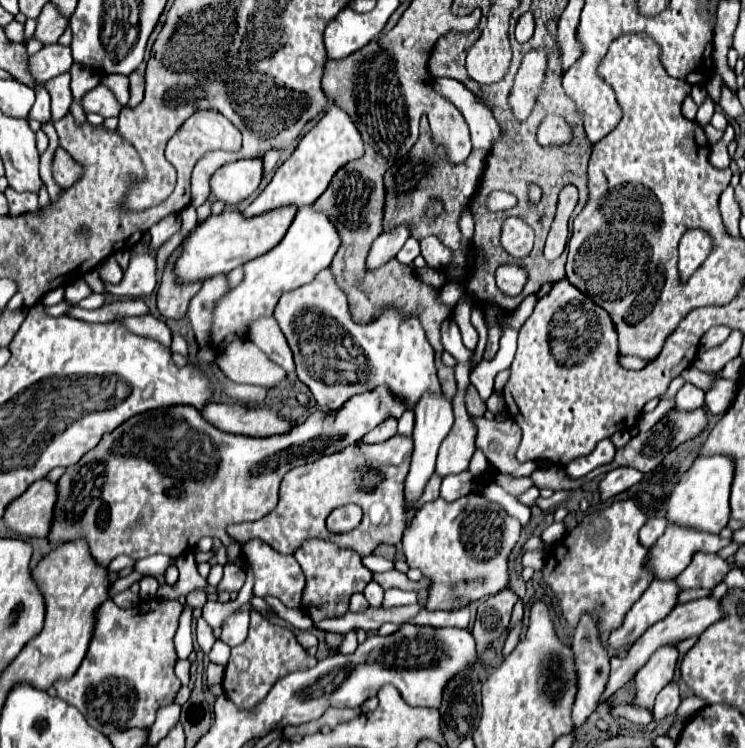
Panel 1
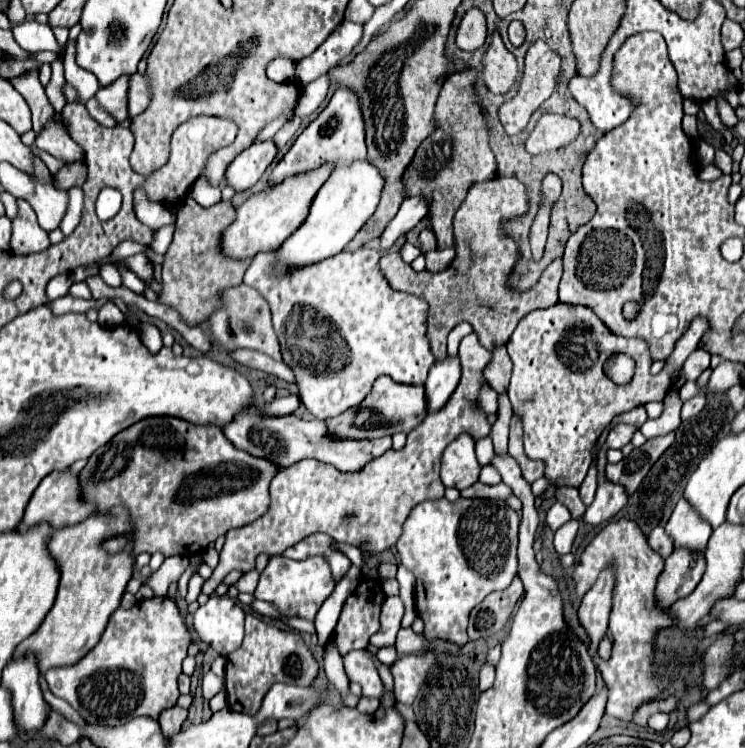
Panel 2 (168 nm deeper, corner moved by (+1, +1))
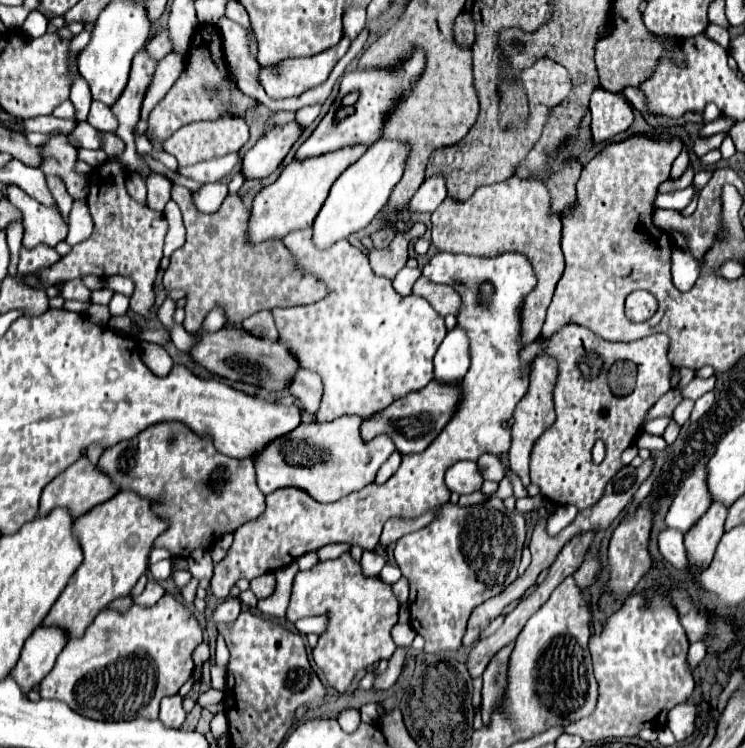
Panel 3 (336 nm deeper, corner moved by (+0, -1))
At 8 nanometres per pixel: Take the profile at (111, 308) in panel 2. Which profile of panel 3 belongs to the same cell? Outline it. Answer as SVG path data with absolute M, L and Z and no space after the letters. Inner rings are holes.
M114 295L112 297L112 301L110 301L110 315L124 315L124 313L128 313L128 297L124 297L124 295Z

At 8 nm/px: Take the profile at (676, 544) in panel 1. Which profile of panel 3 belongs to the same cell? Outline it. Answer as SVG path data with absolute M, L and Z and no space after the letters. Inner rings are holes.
M704 465L704 467L696 467L686 477L686 481L682 483L680 491L676 493L668 509L668 515L666 515L668 527L686 533L700 519L700 515L708 511L708 507L712 505L712 497L706 485L706 475L708 475L708 469Z

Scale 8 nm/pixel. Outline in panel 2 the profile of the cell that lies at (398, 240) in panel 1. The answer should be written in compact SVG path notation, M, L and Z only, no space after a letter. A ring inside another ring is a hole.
M409 197L401 203L397 215L391 219L391 223L385 227L383 235L379 237L381 251L387 251L395 245L395 241L403 235L407 235L417 223L427 215L427 201L423 197Z

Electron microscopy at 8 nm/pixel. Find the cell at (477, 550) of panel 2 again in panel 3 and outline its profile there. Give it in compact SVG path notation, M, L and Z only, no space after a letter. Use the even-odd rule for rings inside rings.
M492 497L474 507L448 503L428 527L404 535L396 543L396 563L410 581L410 625L424 637L426 653L462 647L472 609L500 595L518 577L524 541L524 517L508 511L502 499Z

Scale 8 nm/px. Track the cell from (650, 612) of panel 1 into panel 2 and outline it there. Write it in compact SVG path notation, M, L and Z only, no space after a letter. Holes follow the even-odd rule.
M675 549L667 559L665 567L657 579L655 605L663 611L675 601L687 597L703 577L705 557L695 557L695 553L683 553Z

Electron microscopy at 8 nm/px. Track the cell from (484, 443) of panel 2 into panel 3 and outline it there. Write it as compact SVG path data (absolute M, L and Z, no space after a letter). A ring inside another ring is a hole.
M482 455L478 459L478 467L482 471L482 477L488 479L488 481L496 481L500 483L502 477L504 477L504 467L500 463L500 459L496 459L494 455Z

